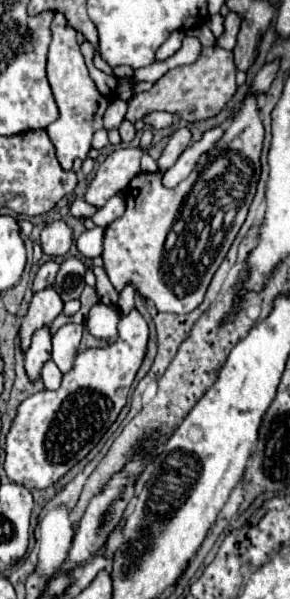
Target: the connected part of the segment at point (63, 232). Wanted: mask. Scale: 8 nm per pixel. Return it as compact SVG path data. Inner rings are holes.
M53 221L41 231L41 247L43 247L43 253L47 255L53 255L53 257L67 255L71 243L73 243L71 229L67 227L65 221Z

